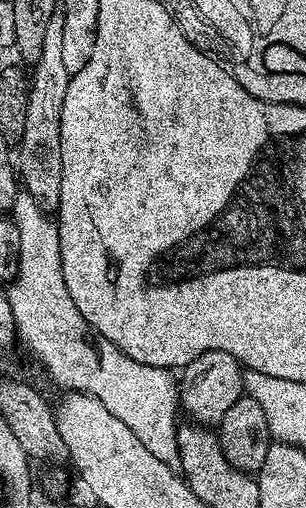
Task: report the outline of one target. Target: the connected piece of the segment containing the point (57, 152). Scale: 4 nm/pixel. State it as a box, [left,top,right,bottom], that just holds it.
[18,16,69,211]

